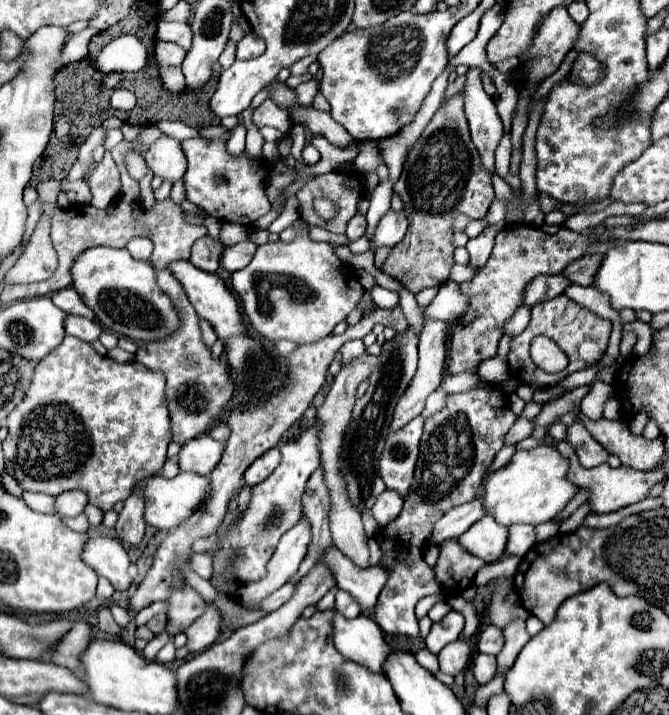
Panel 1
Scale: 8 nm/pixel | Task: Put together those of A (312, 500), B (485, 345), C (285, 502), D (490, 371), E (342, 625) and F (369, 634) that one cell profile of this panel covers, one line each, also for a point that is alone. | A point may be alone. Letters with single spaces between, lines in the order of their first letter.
A
B
C
D
E F

